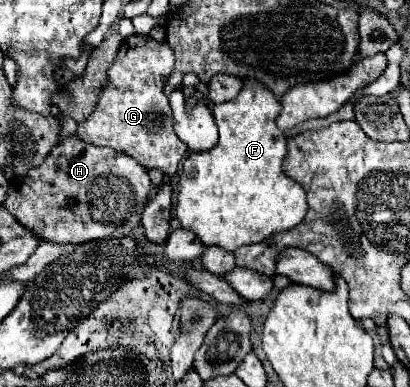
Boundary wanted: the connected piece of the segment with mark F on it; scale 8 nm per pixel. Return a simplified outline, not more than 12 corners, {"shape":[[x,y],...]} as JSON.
{"shape":[[243,78],[185,160],[181,226],[231,252],[307,214],[281,102]]}

